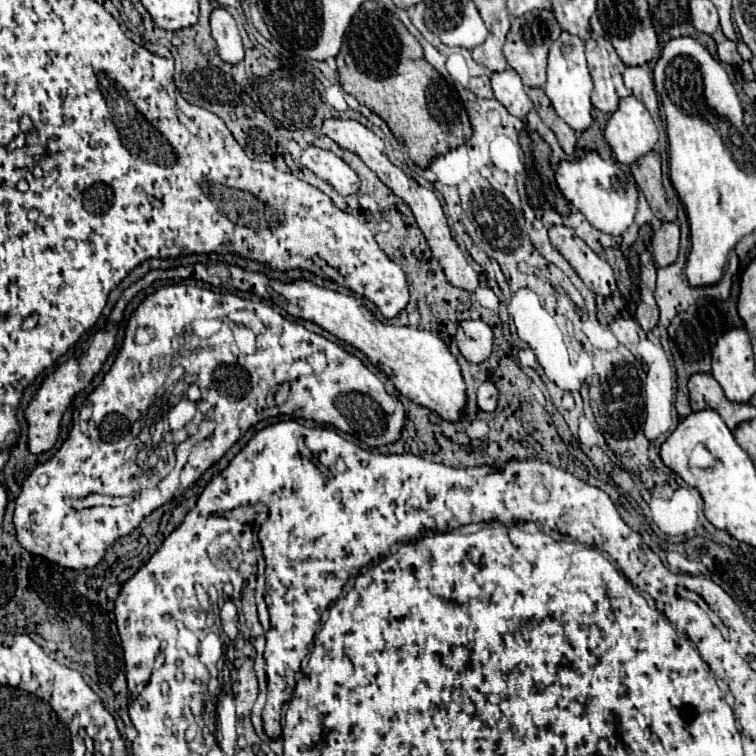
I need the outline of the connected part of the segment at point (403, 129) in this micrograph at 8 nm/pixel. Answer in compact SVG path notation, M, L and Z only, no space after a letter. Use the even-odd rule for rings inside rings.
M363 5L357 11L351 21L351 27L345 33L341 53L337 55L337 67L343 89L389 125L395 139L409 149L409 157L415 165L427 169L435 157L445 155L471 139L471 123L457 91L453 91L447 81L423 59L423 49L419 41L407 31L407 27L383 7Z

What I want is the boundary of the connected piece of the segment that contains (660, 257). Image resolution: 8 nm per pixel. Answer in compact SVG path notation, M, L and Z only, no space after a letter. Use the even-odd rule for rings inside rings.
M663 223L655 231L651 245L653 245L653 259L657 267L669 267L671 263L675 263L679 253L679 225Z

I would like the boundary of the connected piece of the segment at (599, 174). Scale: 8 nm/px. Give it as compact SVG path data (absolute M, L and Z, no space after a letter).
M591 151L577 161L561 161L555 179L565 199L571 201L595 229L607 235L621 235L627 227L631 227L637 213L637 185L613 161L605 161Z

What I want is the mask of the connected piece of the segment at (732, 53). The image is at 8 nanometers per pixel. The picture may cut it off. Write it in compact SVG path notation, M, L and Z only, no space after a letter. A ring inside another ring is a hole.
M729 39L717 45L717 55L719 55L719 59L721 59L723 63L729 63L729 65L741 65L741 63L743 63L743 59L741 59L739 53L737 53L735 43L729 41Z

